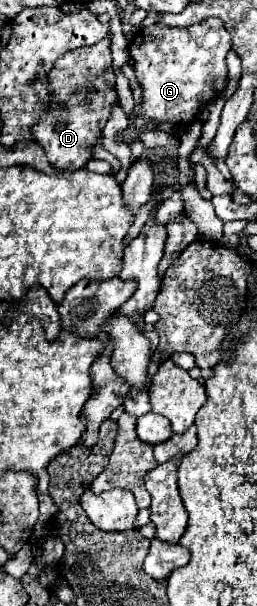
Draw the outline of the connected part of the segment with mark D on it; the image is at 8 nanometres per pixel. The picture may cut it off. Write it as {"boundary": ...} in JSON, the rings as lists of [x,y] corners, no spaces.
{"boundary":[[[106,36],[98,44],[66,52],[48,74],[54,100],[44,122],[36,124],[36,130],[40,130],[40,146],[44,148],[48,162],[62,172],[80,170],[92,158],[92,148],[110,116],[110,106],[118,100],[116,92],[112,92],[102,78],[102,70],[110,62],[110,38]]]}

